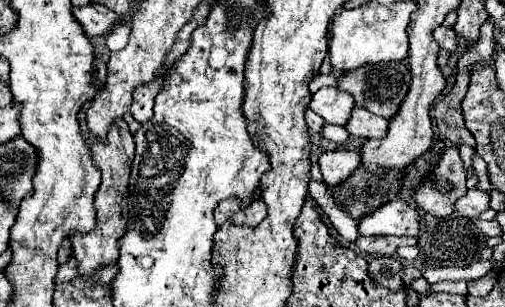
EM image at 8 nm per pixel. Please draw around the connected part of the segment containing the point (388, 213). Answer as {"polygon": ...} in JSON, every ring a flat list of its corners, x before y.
{"polygon":[[391,200,359,220,361,236,417,236,419,214,403,200]]}

